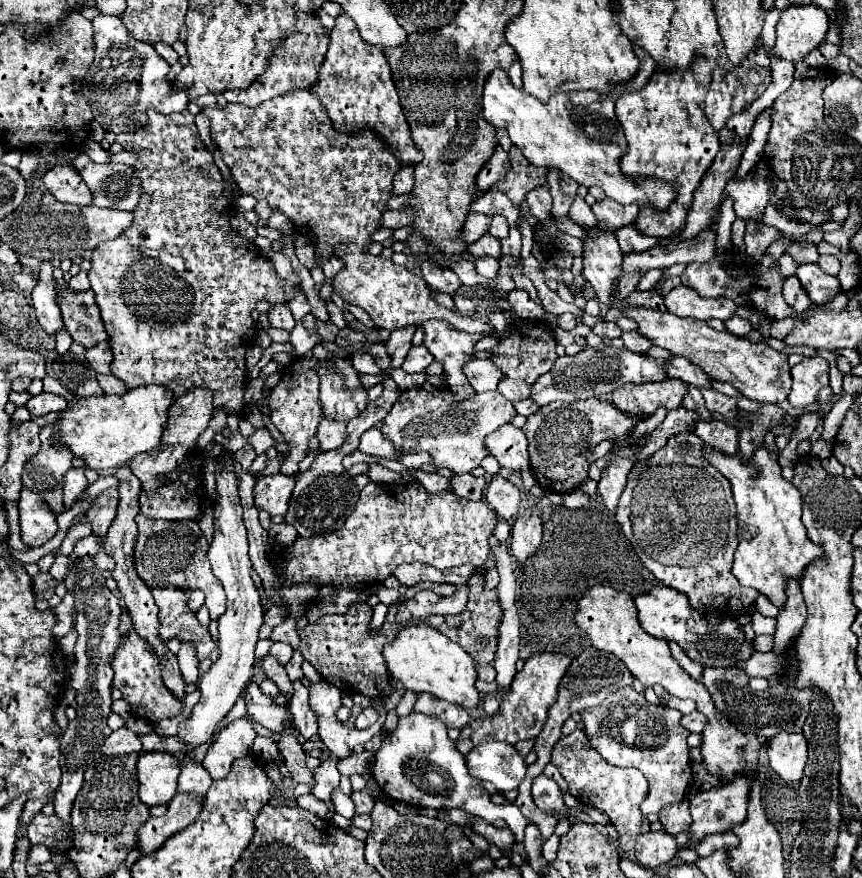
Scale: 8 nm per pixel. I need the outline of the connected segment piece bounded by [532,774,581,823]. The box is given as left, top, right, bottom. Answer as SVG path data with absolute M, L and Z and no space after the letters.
M540 774L540 776L534 778L532 798L534 798L536 806L538 806L540 810L544 810L544 812L556 810L556 812L562 812L564 816L568 816L571 821L577 820L578 823L581 822L578 818L572 817L570 812L568 812L564 800L562 800L562 790L558 788L558 784L556 784L552 778L544 776L544 774Z

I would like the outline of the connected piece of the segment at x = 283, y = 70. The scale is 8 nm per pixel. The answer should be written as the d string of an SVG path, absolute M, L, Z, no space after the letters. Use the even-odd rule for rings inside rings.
M302 14L298 16L298 24L296 24L296 32L292 32L290 36L286 36L286 42L274 50L274 56L270 58L268 70L264 74L260 74L246 90L242 92L224 92L224 98L228 102L238 102L238 104L246 104L246 106L258 106L264 100L270 100L274 96L286 94L294 88L310 88L316 78L318 78L318 70L322 66L326 48L328 48L328 40L330 32L320 24L320 20L310 14ZM304 20L304 22L302 22Z

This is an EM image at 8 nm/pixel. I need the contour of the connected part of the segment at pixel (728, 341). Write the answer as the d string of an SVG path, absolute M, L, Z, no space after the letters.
M630 306L624 310L624 314L634 318L640 326L638 332L648 340L652 340L656 346L670 350L674 356L688 358L690 362L698 364L706 374L710 374L714 380L734 384L746 398L776 404L776 402L782 402L790 392L792 380L790 380L788 356L782 352L776 352L764 342L750 342L728 330L716 332L702 320L680 318L670 312Z

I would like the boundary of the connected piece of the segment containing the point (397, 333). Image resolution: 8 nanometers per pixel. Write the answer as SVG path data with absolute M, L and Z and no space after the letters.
M410 324L410 326L404 326L404 328L398 328L398 330L392 330L386 346L388 346L388 354L392 356L392 368L400 368L410 346L412 346L412 336L416 332L416 324Z

